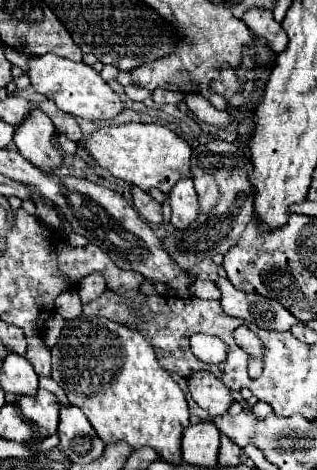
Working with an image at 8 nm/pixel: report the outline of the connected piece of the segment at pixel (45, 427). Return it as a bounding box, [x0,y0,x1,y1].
[17,388,59,438]

